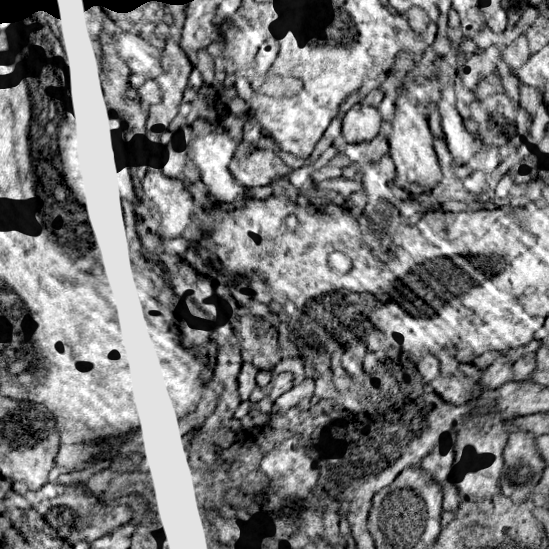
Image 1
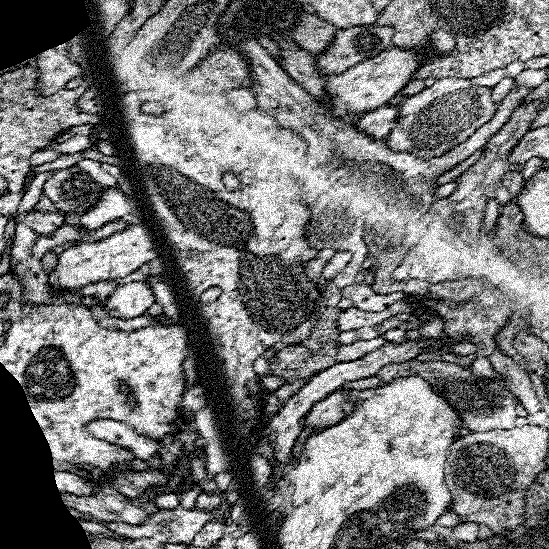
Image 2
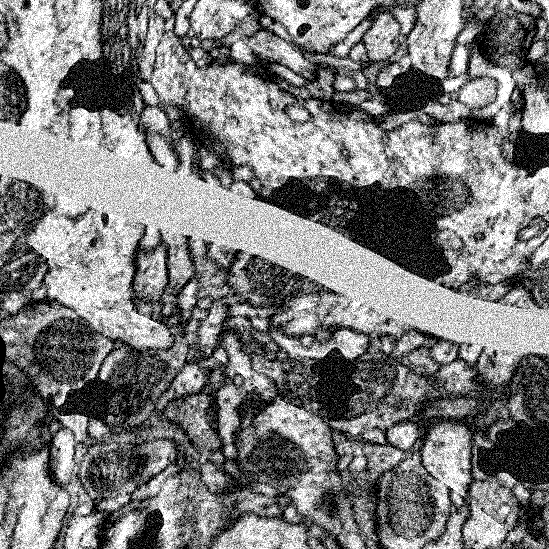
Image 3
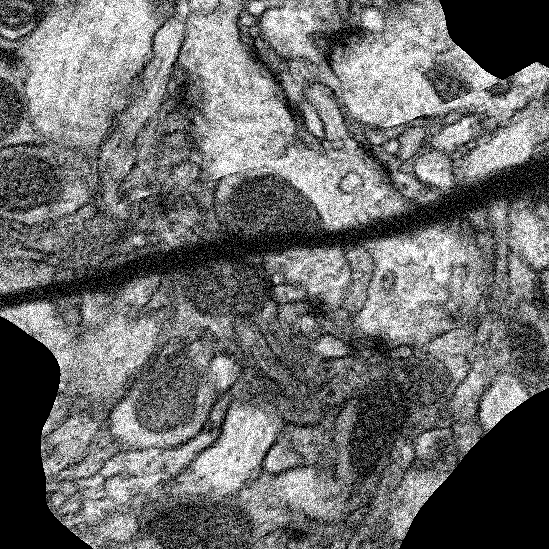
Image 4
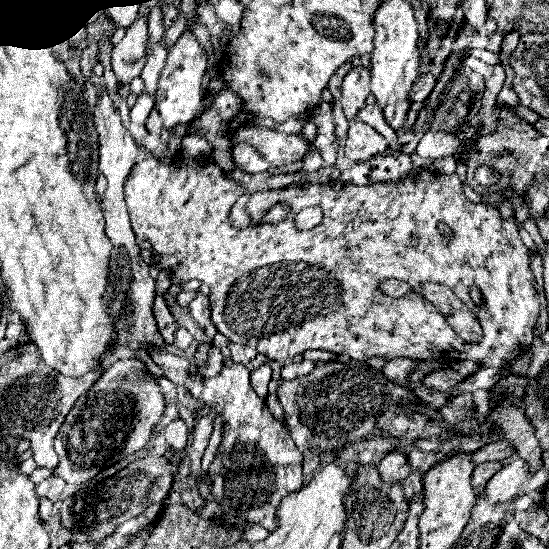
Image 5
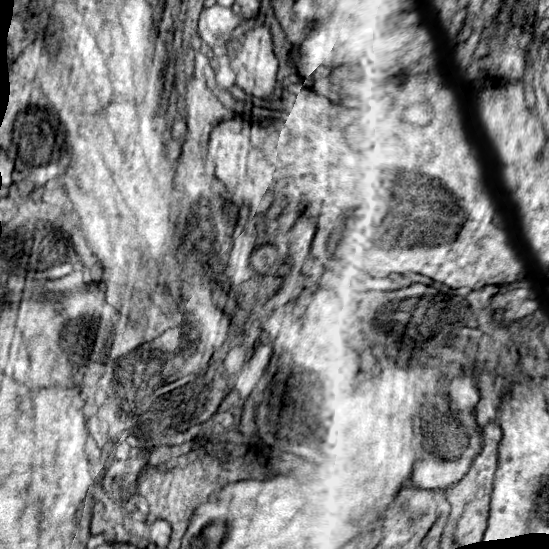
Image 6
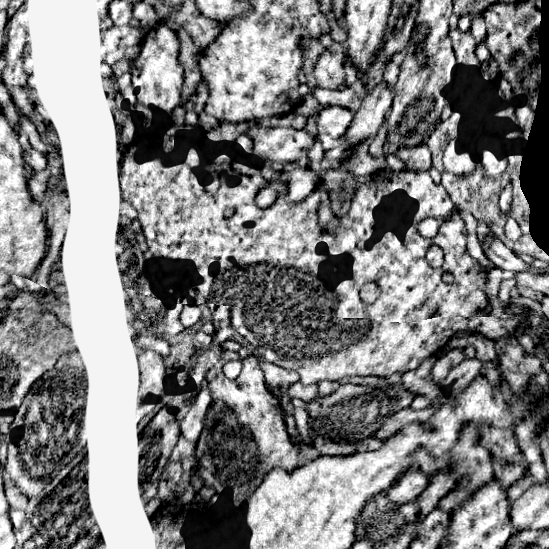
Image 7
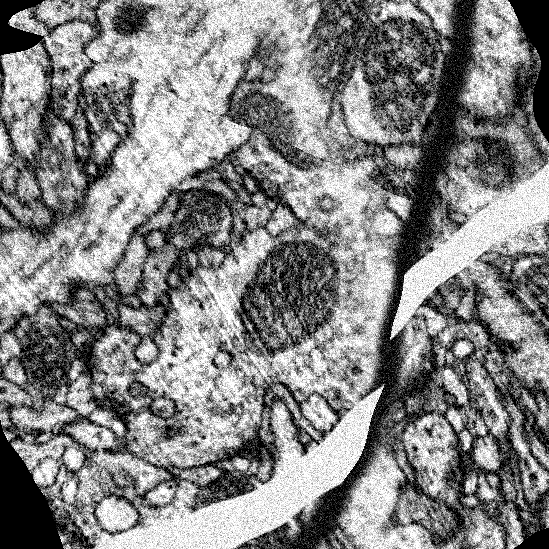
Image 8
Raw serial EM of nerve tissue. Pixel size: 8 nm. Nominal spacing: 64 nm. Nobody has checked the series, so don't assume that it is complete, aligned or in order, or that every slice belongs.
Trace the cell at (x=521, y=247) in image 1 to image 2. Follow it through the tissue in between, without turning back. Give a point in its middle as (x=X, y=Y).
(x=249, y=238)

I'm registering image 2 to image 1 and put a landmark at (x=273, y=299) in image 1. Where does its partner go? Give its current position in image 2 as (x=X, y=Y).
(x=259, y=353)

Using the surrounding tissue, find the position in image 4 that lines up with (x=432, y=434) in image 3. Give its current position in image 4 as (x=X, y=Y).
(x=253, y=390)

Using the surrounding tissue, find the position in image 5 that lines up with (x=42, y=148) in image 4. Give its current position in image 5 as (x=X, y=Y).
(x=95, y=387)

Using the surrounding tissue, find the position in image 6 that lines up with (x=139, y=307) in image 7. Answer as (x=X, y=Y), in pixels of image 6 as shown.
(x=178, y=299)

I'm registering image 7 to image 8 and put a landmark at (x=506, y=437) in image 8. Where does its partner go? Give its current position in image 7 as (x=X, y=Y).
(x=8, y=62)

